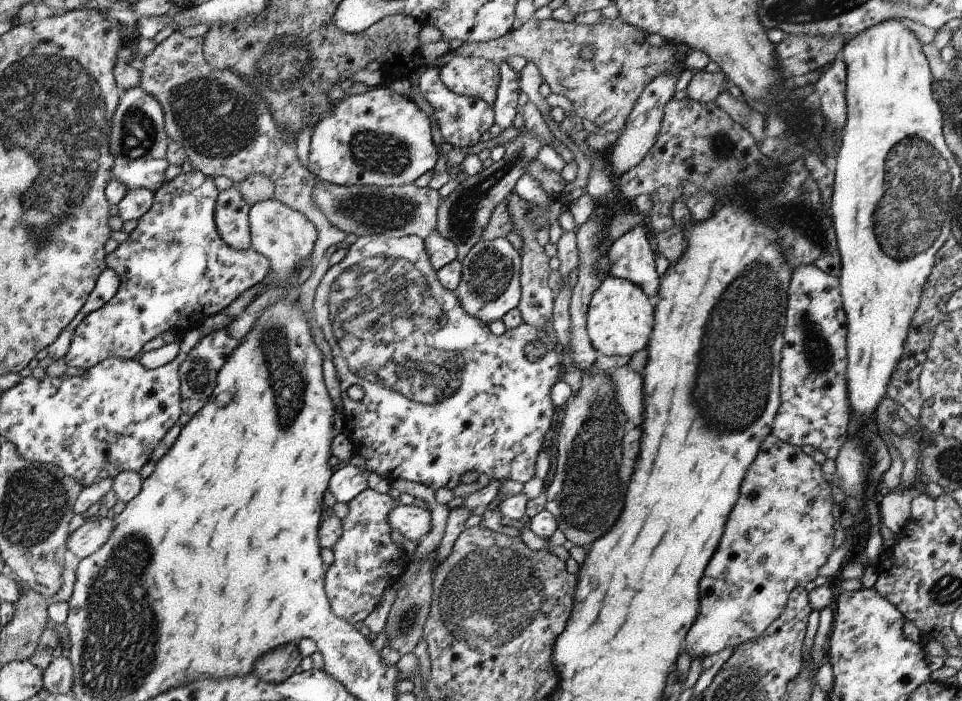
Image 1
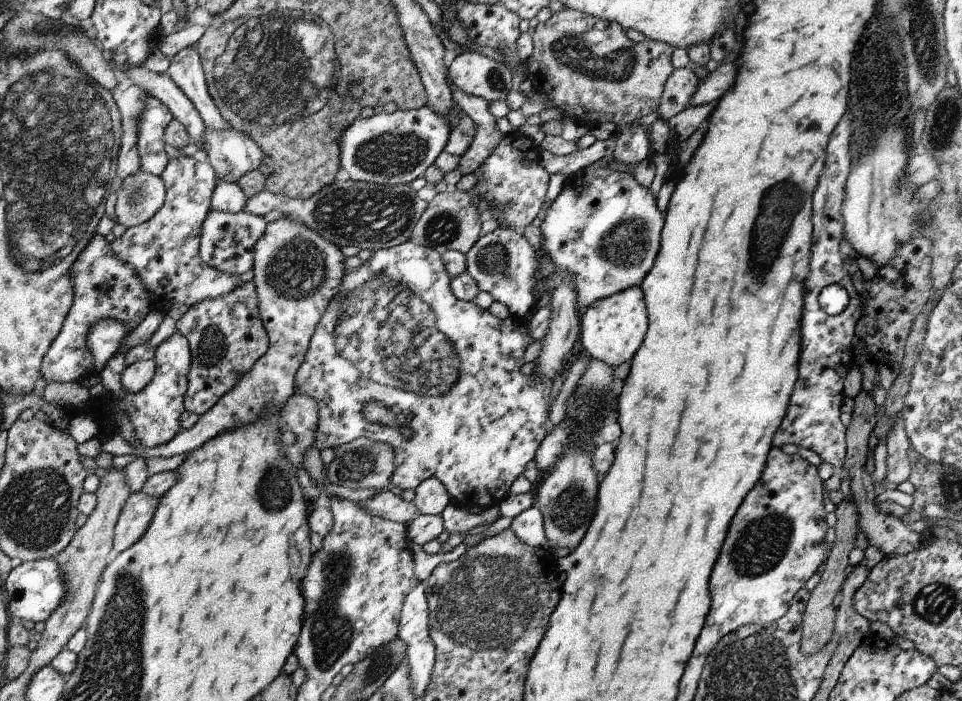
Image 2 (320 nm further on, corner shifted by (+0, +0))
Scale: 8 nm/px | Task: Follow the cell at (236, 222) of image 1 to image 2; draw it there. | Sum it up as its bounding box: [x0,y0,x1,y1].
[201,210,268,275]

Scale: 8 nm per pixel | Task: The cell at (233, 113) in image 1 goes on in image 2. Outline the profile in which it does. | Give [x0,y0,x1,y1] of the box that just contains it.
[202,127,263,183]

